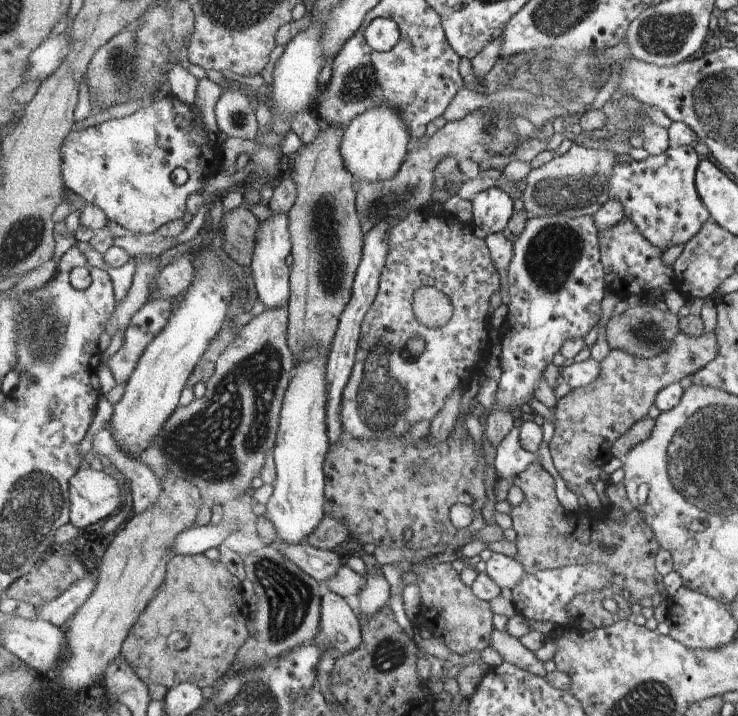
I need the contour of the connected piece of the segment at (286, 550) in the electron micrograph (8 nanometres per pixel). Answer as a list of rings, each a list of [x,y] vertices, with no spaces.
[[[278,538],[272,544],[301,570],[319,582],[328,582],[338,573],[341,566],[341,557],[334,550],[320,549],[307,541],[291,544]]]

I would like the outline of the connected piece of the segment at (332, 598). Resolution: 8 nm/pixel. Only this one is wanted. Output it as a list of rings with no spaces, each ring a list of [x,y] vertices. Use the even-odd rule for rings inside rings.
[[[327,591],[322,596],[320,617],[320,629],[314,641],[324,652],[331,650],[332,657],[337,659],[361,646],[359,615],[351,610],[344,597]]]

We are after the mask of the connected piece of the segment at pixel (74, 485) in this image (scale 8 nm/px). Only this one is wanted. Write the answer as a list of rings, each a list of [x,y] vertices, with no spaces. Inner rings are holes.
[[[79,469],[70,480],[70,522],[83,530],[106,520],[121,500],[121,486],[113,476],[102,470]]]

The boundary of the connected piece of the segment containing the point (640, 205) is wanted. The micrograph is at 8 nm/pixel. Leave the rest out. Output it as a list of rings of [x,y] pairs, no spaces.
[[[689,145],[670,147],[660,155],[649,154],[643,161],[617,163],[610,178],[610,198],[621,200],[626,218],[631,219],[654,245],[662,249],[674,244],[685,245],[712,220],[696,187],[702,158],[694,145]]]

